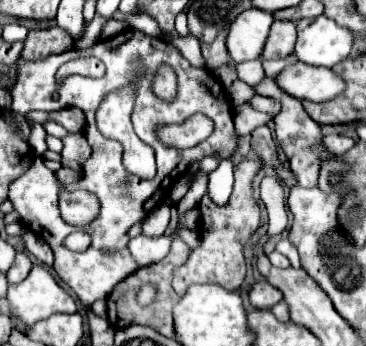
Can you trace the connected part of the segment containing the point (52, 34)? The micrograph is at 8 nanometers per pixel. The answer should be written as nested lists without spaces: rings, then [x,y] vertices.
[[[60,26],[32,30],[24,41],[20,58],[24,60],[46,58],[50,54],[66,52],[72,46],[74,46],[72,36],[66,30],[60,30]]]

